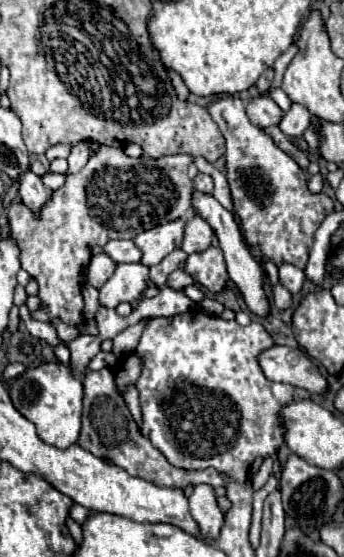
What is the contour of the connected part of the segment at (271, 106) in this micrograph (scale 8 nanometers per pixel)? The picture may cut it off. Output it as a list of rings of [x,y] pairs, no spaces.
[[[257,96],[247,104],[247,116],[251,124],[259,128],[267,128],[281,122],[283,110],[269,96]]]

